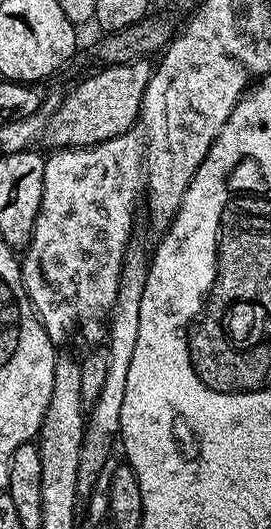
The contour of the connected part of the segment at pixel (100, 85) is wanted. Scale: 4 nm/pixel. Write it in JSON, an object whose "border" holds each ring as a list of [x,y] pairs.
{"border":[[[148,59],[131,61],[125,65],[105,65],[97,68],[97,73],[89,75],[85,81],[80,82],[68,95],[60,102],[60,106],[55,109],[44,125],[42,141],[49,146],[49,150],[58,149],[85,149],[88,145],[97,145],[106,139],[114,139],[131,129],[136,123],[136,118],[140,115],[140,104],[146,95],[146,87],[152,78],[154,68],[153,62]]]}

